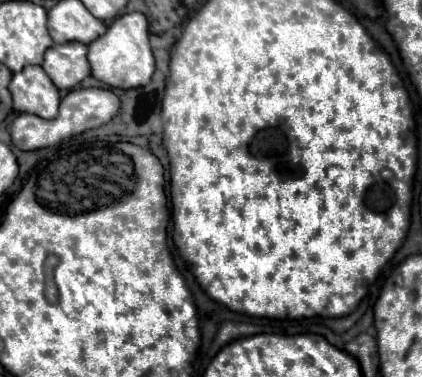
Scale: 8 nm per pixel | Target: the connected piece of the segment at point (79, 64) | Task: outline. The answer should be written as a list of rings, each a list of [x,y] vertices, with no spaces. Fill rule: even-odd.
[[[80,42],[56,44],[46,52],[50,54],[44,54],[42,68],[52,78],[52,82],[56,82],[58,88],[70,90],[78,86],[86,76],[90,76],[86,44],[80,44]]]

